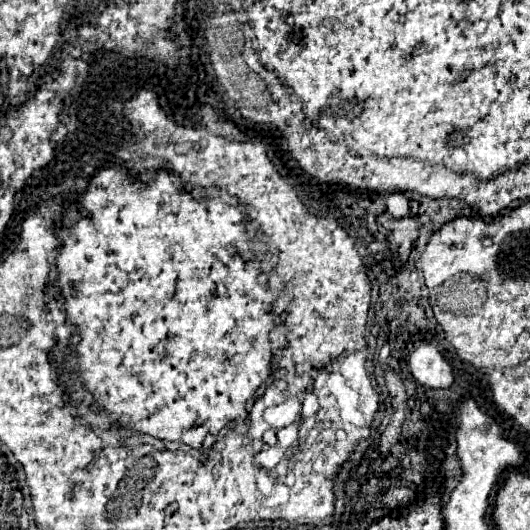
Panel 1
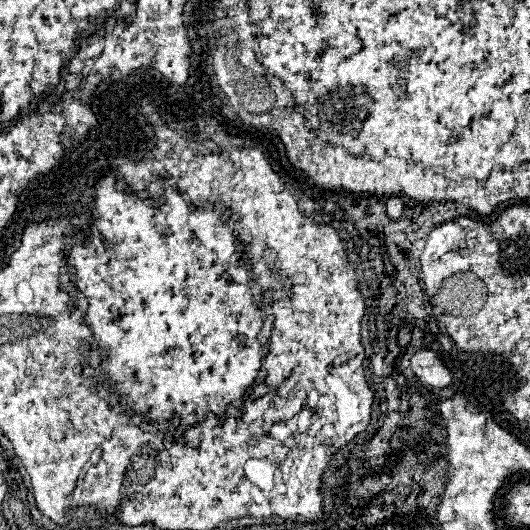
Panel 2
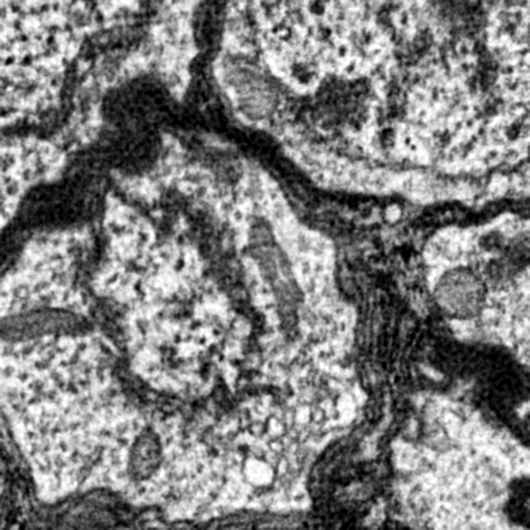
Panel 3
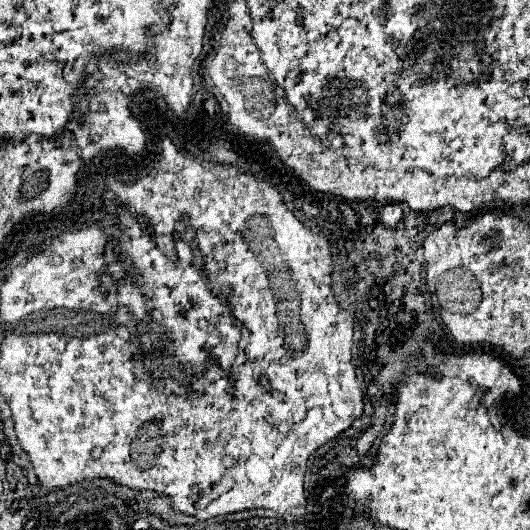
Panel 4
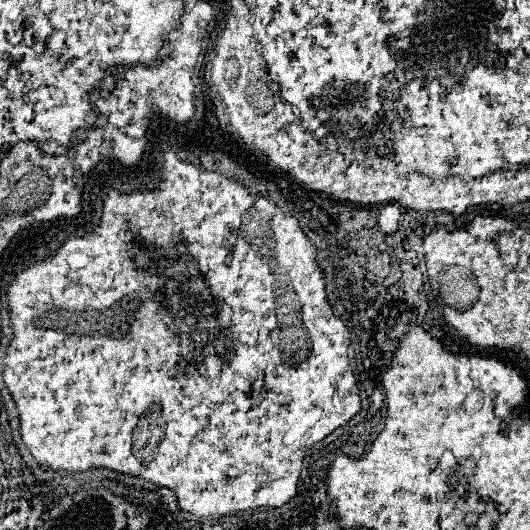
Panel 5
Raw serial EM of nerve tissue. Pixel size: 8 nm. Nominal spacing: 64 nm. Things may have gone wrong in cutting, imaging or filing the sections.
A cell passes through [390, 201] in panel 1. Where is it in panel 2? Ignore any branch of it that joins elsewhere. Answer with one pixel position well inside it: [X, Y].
[396, 206]

